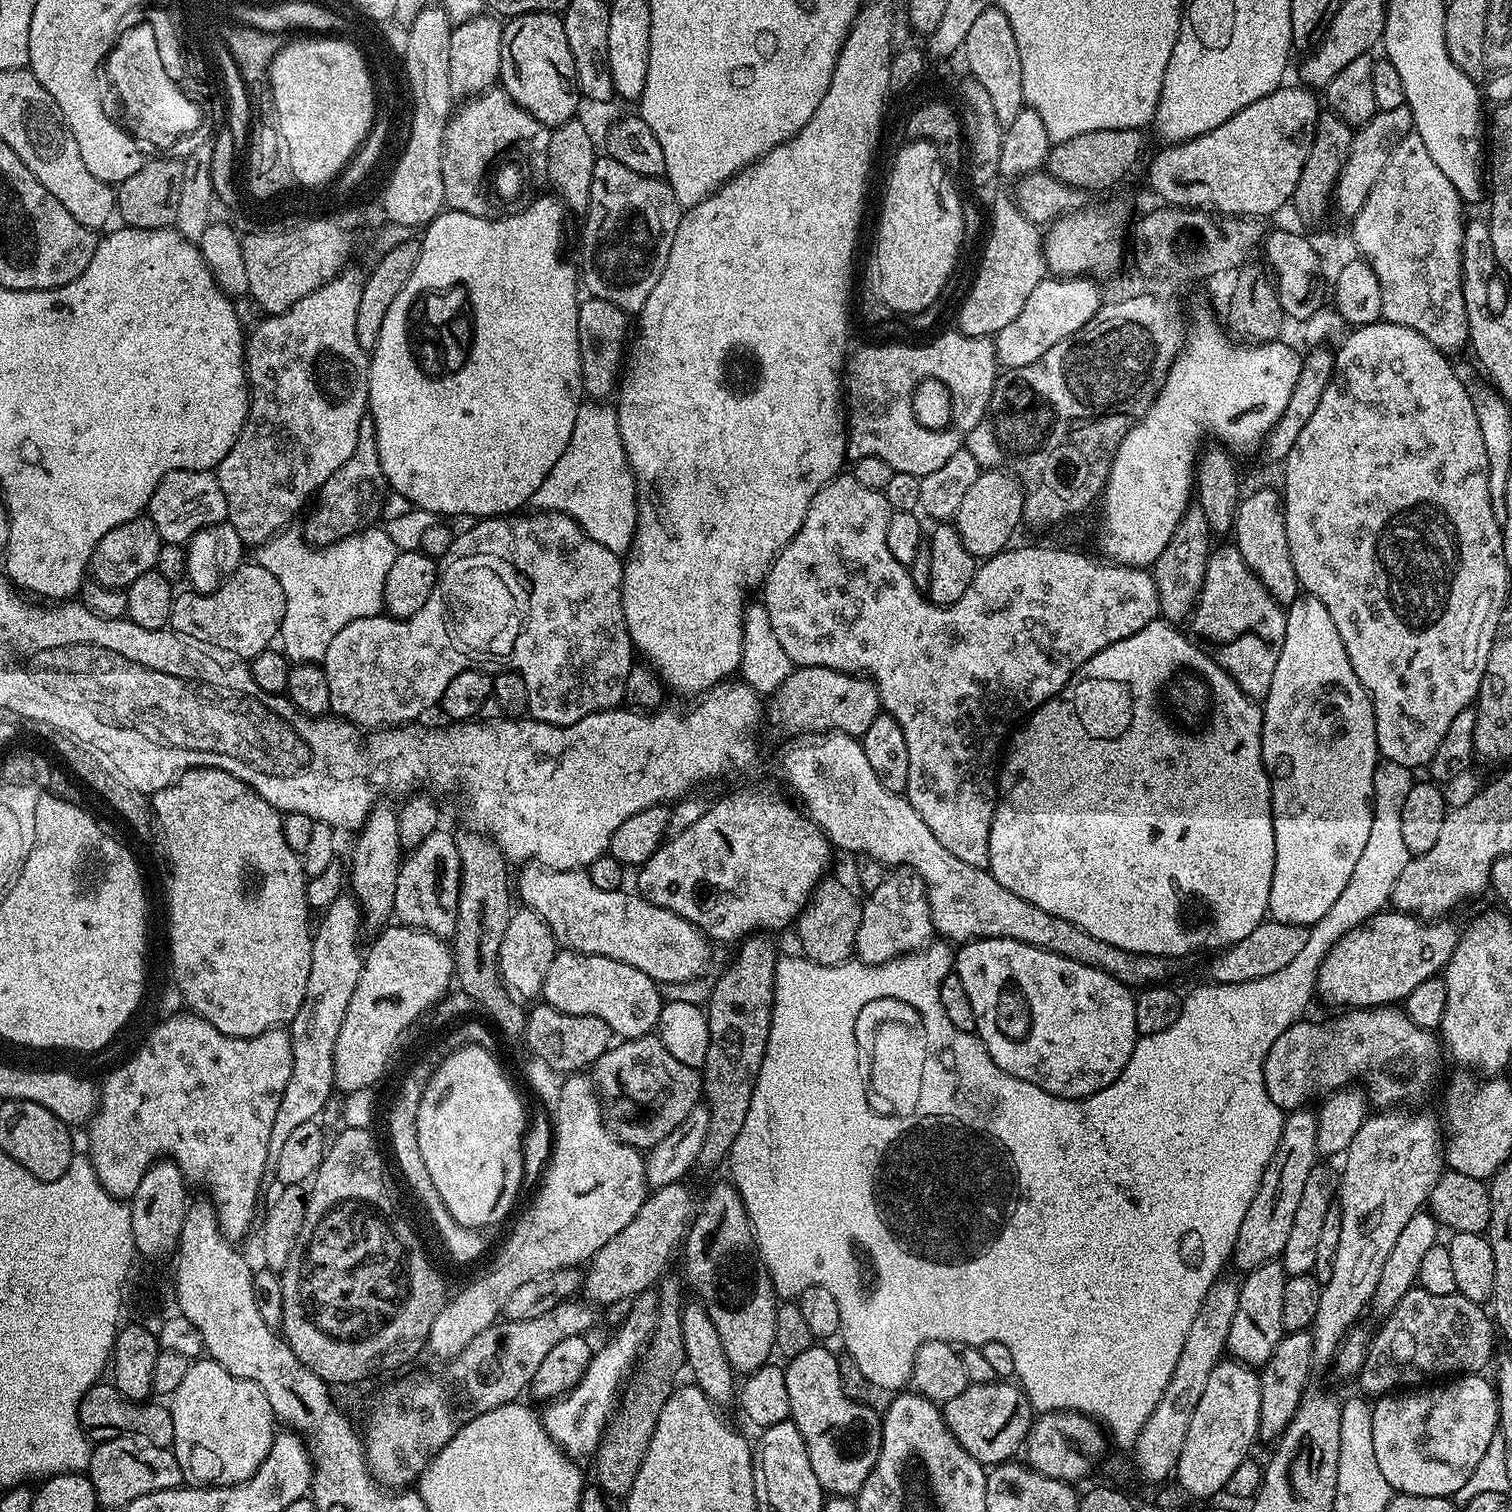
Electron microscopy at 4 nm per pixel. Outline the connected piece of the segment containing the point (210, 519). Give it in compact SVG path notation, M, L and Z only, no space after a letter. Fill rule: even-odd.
M179 468L168 472L154 498L150 498L146 514L154 522L161 541L166 544L187 545L188 540L198 530L211 524L223 524L227 521L226 498L222 498L222 486L218 486L215 471L199 472L197 468Z

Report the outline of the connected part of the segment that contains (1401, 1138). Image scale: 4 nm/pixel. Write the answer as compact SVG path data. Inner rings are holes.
M1380 1110L1369 1115L1362 1122L1354 1142L1350 1142L1348 1151L1343 1153L1344 1173L1338 1176L1338 1207L1342 1218L1342 1234L1338 1234L1338 1249L1334 1256L1334 1268L1330 1278L1321 1287L1318 1311L1311 1328L1314 1342L1315 1365L1331 1365L1336 1357L1345 1334L1357 1325L1364 1308L1368 1308L1372 1296L1377 1290L1379 1275L1386 1257L1398 1242L1398 1234L1406 1227L1406 1222L1414 1218L1416 1212L1427 1205L1428 1196L1440 1180L1446 1168L1444 1159L1445 1137L1442 1124L1428 1112L1408 1112L1412 1110Z

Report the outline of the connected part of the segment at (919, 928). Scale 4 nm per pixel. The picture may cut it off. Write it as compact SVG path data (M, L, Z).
M897 867L889 871L884 877L882 886L878 886L878 890L867 893L863 901L855 955L859 963L881 964L893 960L896 956L904 956L908 952L917 952L919 948L925 947L933 936L928 888L917 872L912 872L909 868Z

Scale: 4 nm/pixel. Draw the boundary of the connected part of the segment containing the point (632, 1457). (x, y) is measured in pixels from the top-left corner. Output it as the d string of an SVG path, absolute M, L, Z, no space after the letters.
M672 1274L665 1275L659 1281L658 1295L658 1326L654 1326L652 1341L648 1343L648 1349L634 1369L634 1378L627 1381L619 1397L618 1407L604 1428L604 1436L596 1448L594 1463L597 1480L594 1480L594 1484L609 1498L627 1497L630 1486L634 1486L634 1478L638 1478L638 1466L642 1466L642 1458L646 1458L646 1450L654 1434L658 1414L677 1387L676 1379L679 1378L680 1371L683 1373L686 1368L680 1321L680 1284Z

